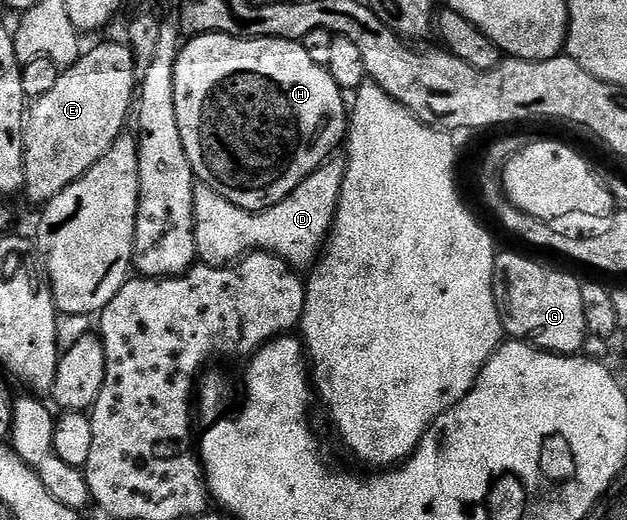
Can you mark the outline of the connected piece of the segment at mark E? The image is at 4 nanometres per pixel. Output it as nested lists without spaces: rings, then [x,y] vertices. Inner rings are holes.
[[[129,43],[98,44],[91,52],[83,51],[71,68],[63,68],[56,86],[48,94],[37,97],[29,105],[22,138],[22,169],[24,196],[37,206],[45,206],[60,190],[76,182],[123,135],[126,119],[131,119],[136,103],[136,85],[140,76],[134,63],[134,51]]]

